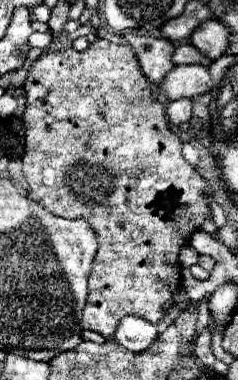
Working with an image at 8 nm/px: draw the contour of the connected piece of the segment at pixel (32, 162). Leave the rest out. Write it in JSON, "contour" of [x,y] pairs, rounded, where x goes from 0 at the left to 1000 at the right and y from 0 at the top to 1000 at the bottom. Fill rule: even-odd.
{"contour":[[[403,105],[353,137],[328,137],[311,126],[193,137],[193,142],[160,147],[143,158],[143,168],[126,174],[109,216],[101,216],[101,237],[109,237],[109,289],[101,289],[92,321],[101,321],[101,342],[109,342],[109,363],[101,363],[109,384],[101,384],[101,416],[92,416],[92,426],[101,426],[92,453],[118,474],[118,521],[134,532],[160,532],[202,558],[218,558],[252,574],[353,574],[412,616],[412,663],[387,689],[387,716],[370,726],[370,789],[361,789],[361,805],[345,821],[336,858],[353,868],[395,868],[395,874],[429,879],[445,895],[471,895],[487,858],[521,832],[555,826],[555,832],[588,832],[588,837],[622,842],[630,853],[664,853],[706,826],[706,816],[689,811],[697,795],[731,795],[731,779],[756,763],[765,700],[748,695],[748,663],[765,647],[782,647],[798,637],[798,621],[882,568],[882,547],[866,542],[849,505],[891,505],[891,500],[874,495],[857,468],[824,453],[824,442],[807,432],[790,432],[782,416],[765,411],[765,363],[714,342],[706,316],[697,316],[697,284],[655,263],[630,216],[613,211],[613,200],[597,195],[588,174],[580,174],[563,132],[538,116],[479,116],[462,105]]]}

